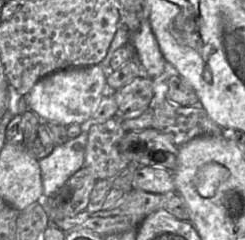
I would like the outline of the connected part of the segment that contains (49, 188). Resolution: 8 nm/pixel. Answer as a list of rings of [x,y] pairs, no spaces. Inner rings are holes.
[[[91,122],[79,124],[82,132],[79,136],[56,145],[52,152],[40,159],[43,198],[52,196],[64,183],[84,166],[88,130]]]

